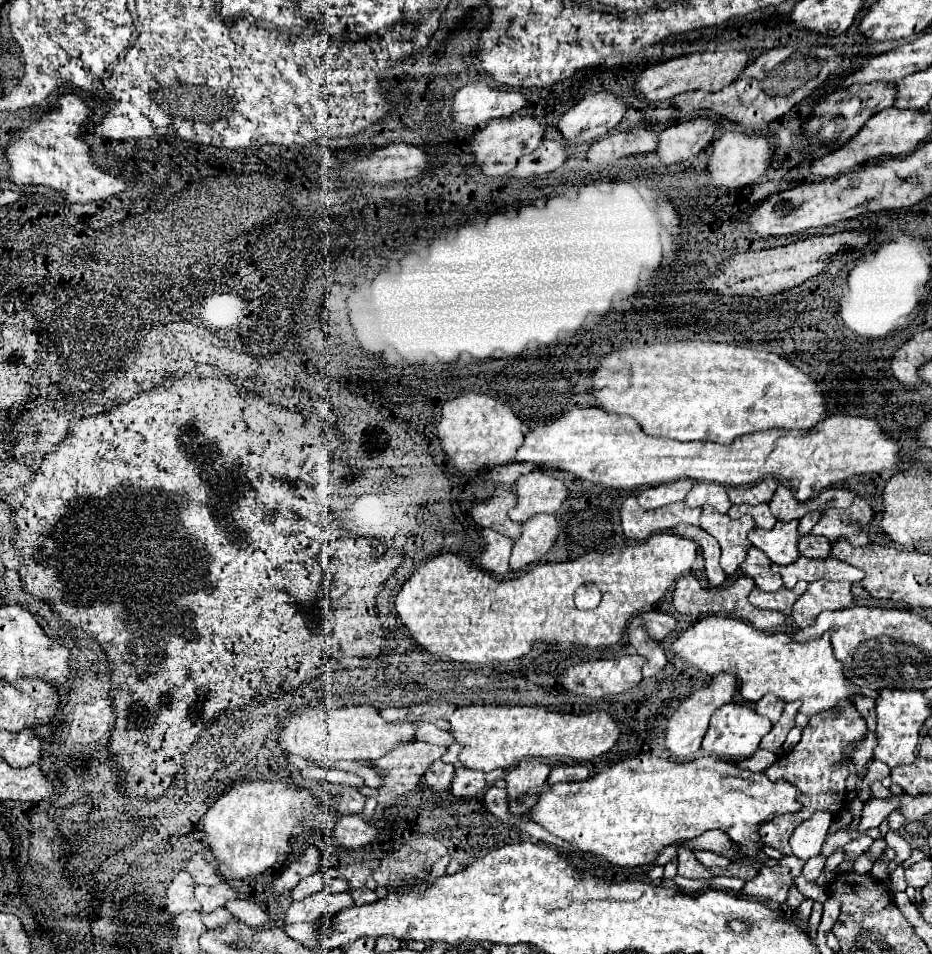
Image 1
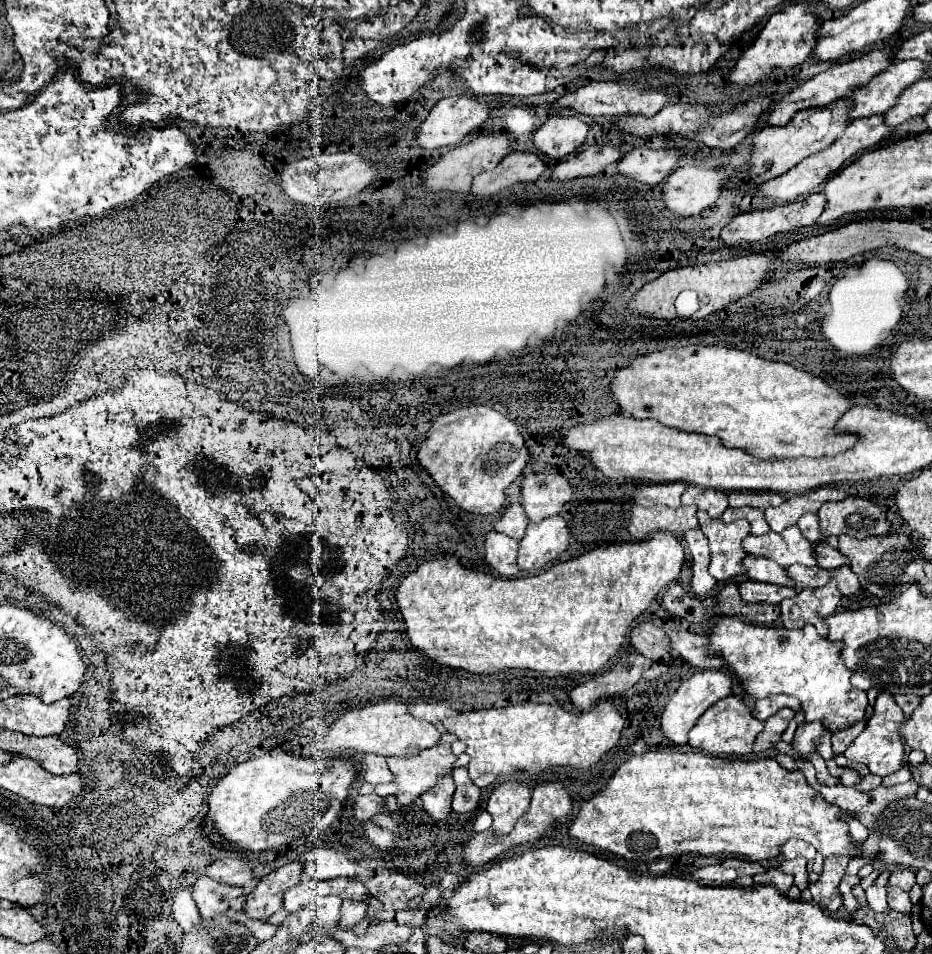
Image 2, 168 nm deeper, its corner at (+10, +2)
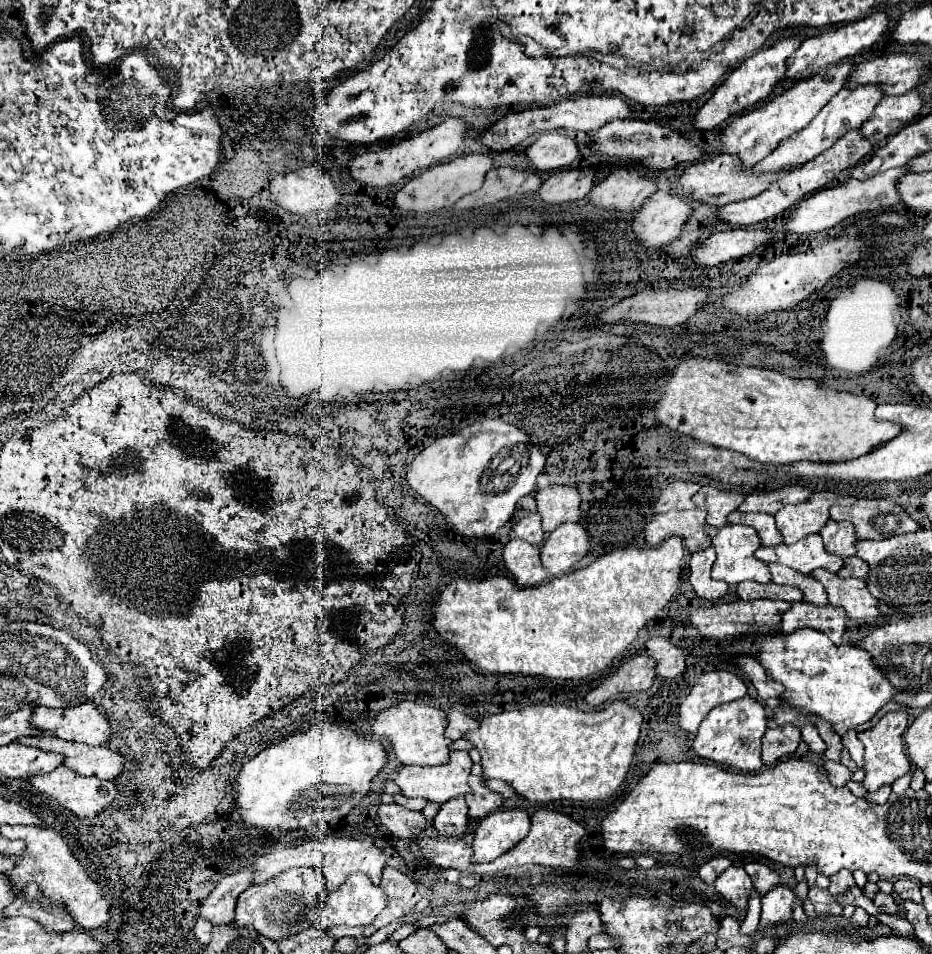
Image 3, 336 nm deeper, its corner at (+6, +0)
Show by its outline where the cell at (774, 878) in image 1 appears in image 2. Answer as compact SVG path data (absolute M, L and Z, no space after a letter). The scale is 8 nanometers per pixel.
M772 868L772 870L764 872L764 874L756 874L754 882L756 882L756 886L774 886L780 894L786 894L788 888L792 886L792 876L784 874L778 868Z

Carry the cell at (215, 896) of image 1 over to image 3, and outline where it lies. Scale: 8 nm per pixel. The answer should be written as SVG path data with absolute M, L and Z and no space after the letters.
M248 868L224 876L222 880L216 882L214 890L202 902L200 914L212 924L230 924L234 920L236 900L240 892L244 892L250 884L252 884L252 872Z

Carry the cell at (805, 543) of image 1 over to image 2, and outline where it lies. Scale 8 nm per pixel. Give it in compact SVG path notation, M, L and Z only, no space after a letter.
M826 542L824 544L816 544L816 560L818 560L818 566L822 566L826 570L850 566L850 560L846 556L842 556L836 548L832 548Z

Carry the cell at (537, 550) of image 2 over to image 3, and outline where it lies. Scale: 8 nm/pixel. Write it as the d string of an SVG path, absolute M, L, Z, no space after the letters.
M564 522L546 534L540 546L540 560L550 578L562 576L588 552L588 548L586 530L578 522Z

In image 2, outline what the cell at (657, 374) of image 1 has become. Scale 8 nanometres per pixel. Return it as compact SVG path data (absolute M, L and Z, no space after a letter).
M682 346L646 354L638 358L634 366L616 372L612 392L626 416L652 418L678 430L718 436L724 446L744 448L748 454L762 460L836 456L858 442L856 434L836 430L836 422L852 408L852 402L830 388L822 378L792 368L790 364L762 360L754 354L730 354L726 346Z

